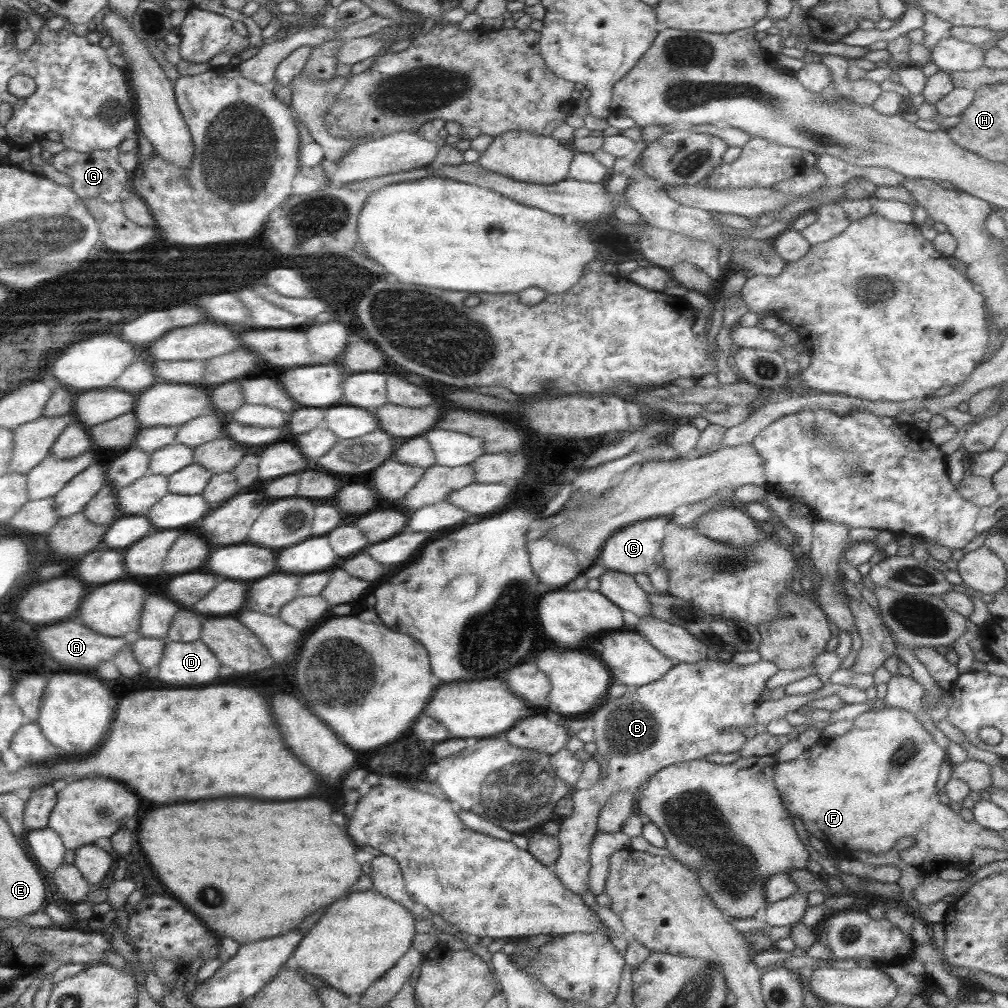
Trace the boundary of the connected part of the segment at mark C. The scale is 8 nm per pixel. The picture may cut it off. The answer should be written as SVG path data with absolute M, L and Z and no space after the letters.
M671 516L651 518L635 522L610 538L607 538L599 550L599 562L606 570L619 572L633 576L633 574L643 574L650 564L656 562L661 550L662 540L667 534Z

